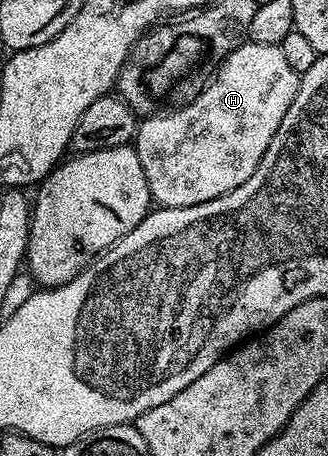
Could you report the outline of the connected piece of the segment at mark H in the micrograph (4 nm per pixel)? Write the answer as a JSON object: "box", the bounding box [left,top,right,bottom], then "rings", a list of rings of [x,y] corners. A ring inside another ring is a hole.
{"box":[135,40,301,207],"rings":[[[248,40],[222,58],[212,74],[209,83],[206,81],[181,104],[186,106],[178,110],[166,109],[140,119],[135,149],[139,164],[143,164],[143,176],[147,176],[152,201],[158,207],[203,204],[239,188],[239,184],[259,168],[259,160],[263,160],[275,132],[279,132],[279,124],[283,124],[283,116],[287,116],[287,108],[291,108],[301,83],[291,64],[287,64],[280,45],[268,46]]]}

